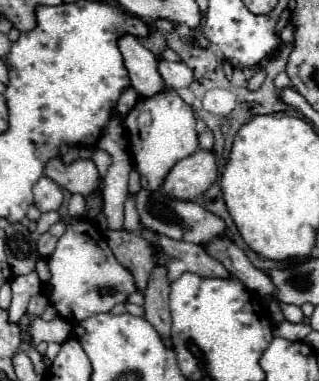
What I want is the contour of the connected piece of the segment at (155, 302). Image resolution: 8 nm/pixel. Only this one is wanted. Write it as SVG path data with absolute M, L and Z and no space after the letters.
M155 264L149 284L145 288L145 318L163 336L165 344L171 346L171 314L169 314L169 280L163 264Z

